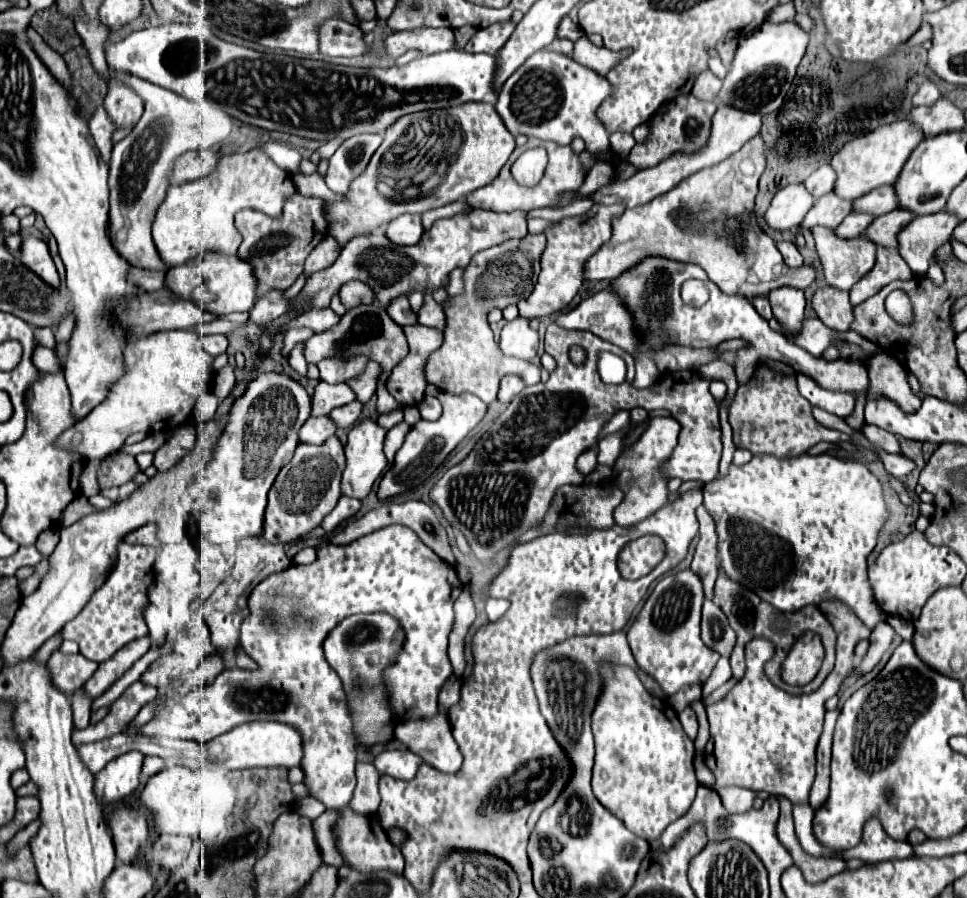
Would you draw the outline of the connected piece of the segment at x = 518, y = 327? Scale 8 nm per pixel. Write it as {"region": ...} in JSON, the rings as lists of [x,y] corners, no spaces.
{"region":[[[518,316],[502,328],[500,350],[504,356],[532,360],[538,352],[538,332],[528,326],[526,318]]]}

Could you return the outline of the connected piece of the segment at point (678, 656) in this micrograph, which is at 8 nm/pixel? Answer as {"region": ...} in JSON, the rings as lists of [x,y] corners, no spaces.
{"region":[[[680,570],[656,584],[628,630],[628,644],[638,666],[660,684],[666,698],[690,684],[704,686],[720,658],[720,654],[712,652],[700,638],[702,604],[702,580],[692,570]]]}

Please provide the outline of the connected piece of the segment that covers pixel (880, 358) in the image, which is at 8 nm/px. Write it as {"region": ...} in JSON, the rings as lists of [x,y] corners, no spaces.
{"region":[[[882,352],[868,360],[868,376],[870,376],[870,394],[874,398],[888,398],[896,402],[904,412],[916,412],[922,404],[920,396],[912,396],[912,390],[906,382],[906,370],[900,366],[900,362]]]}

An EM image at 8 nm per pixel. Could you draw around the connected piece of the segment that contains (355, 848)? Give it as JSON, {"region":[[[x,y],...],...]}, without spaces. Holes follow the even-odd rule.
{"region":[[[386,526],[386,528],[380,528],[380,530],[376,530],[376,532],[370,532],[370,534],[362,536],[362,538],[358,538],[358,540],[346,544],[346,546],[334,546],[334,544],[322,546],[322,548],[318,548],[318,558],[316,558],[312,564],[306,564],[306,566],[290,566],[290,568],[286,568],[284,572],[278,572],[278,574],[272,574],[272,576],[264,578],[264,580],[252,590],[252,596],[248,598],[248,606],[252,608],[252,612],[250,612],[248,620],[244,620],[244,628],[242,628],[242,632],[240,632],[240,636],[242,636],[240,642],[244,644],[246,654],[248,654],[250,658],[254,658],[260,668],[254,670],[254,672],[250,672],[250,670],[240,670],[240,668],[230,668],[230,670],[220,672],[212,684],[206,684],[206,686],[202,686],[202,688],[196,692],[196,706],[194,706],[194,708],[172,708],[172,710],[168,710],[164,716],[154,718],[152,722],[144,724],[144,726],[140,728],[140,734],[144,734],[144,736],[172,736],[172,738],[196,740],[196,742],[202,742],[202,744],[204,744],[204,742],[208,742],[208,740],[212,740],[212,738],[216,738],[216,736],[220,736],[220,734],[232,730],[234,726],[244,724],[244,722],[252,722],[252,720],[276,720],[276,722],[286,722],[286,724],[292,724],[292,726],[300,728],[300,732],[302,732],[302,736],[304,736],[304,760],[302,760],[304,784],[310,788],[310,794],[312,794],[314,798],[318,798],[320,802],[326,804],[326,808],[338,808],[338,810],[342,810],[342,818],[340,818],[340,824],[338,824],[338,828],[336,828],[336,836],[338,836],[336,842],[340,844],[340,852],[344,852],[344,858],[346,858],[354,868],[360,868],[360,872],[370,872],[370,870],[380,870],[380,868],[392,868],[392,872],[402,872],[402,870],[404,870],[404,858],[402,858],[402,854],[400,854],[400,848],[396,848],[396,846],[388,840],[388,834],[380,828],[377,816],[372,815],[371,818],[364,818],[364,816],[358,816],[358,814],[350,812],[350,808],[346,806],[346,804],[350,802],[350,798],[352,798],[354,788],[356,788],[356,774],[354,774],[354,768],[356,768],[356,754],[358,754],[360,740],[358,740],[356,730],[354,730],[352,708],[348,706],[348,698],[346,698],[342,680],[340,680],[340,676],[330,668],[330,664],[326,662],[324,652],[322,652],[322,642],[324,642],[324,638],[328,636],[328,632],[330,632],[338,622],[342,622],[344,618],[348,618],[348,616],[352,616],[352,614],[386,612],[386,614],[394,616],[394,618],[400,622],[400,628],[404,630],[404,642],[400,644],[400,650],[394,654],[392,662],[382,670],[382,686],[388,690],[388,702],[392,704],[392,710],[394,710],[392,720],[394,720],[394,722],[398,720],[398,724],[400,724],[400,722],[406,722],[406,720],[432,718],[432,716],[438,714],[438,694],[440,694],[440,688],[442,688],[444,682],[452,676],[452,664],[450,664],[450,660],[448,660],[448,636],[450,636],[452,626],[454,626],[454,620],[456,620],[456,616],[454,616],[454,602],[458,600],[460,592],[462,592],[462,582],[460,582],[460,578],[458,578],[458,574],[456,574],[456,568],[450,566],[450,564],[446,564],[444,560],[440,560],[440,558],[438,558],[426,544],[422,544],[422,540],[420,540],[410,528],[406,528],[406,526]],[[267,614],[277,616],[280,621],[278,629],[274,630],[268,628],[268,626],[262,622],[262,619]]]}

